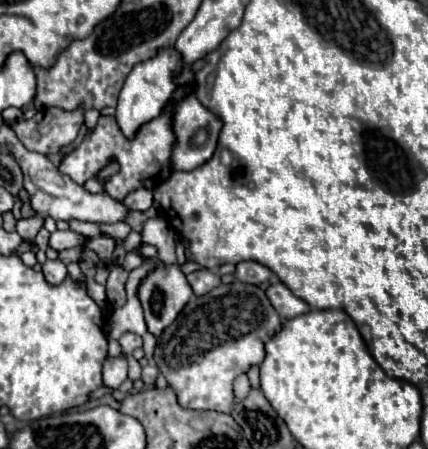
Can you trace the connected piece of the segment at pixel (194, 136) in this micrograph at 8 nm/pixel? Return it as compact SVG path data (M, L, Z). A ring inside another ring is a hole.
M186 96L178 106L176 106L176 116L174 116L174 132L176 132L176 148L172 154L172 166L174 170L194 170L208 162L216 150L218 136L222 130L222 120L202 106L196 96Z

